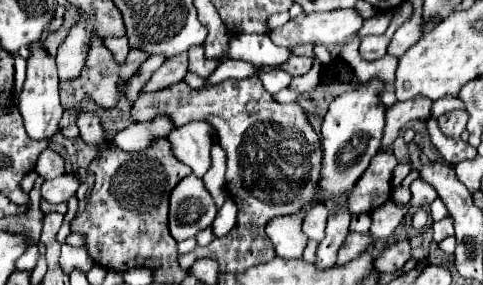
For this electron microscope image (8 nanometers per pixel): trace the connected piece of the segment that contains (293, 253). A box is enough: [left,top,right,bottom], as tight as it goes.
[266,205,312,259]

